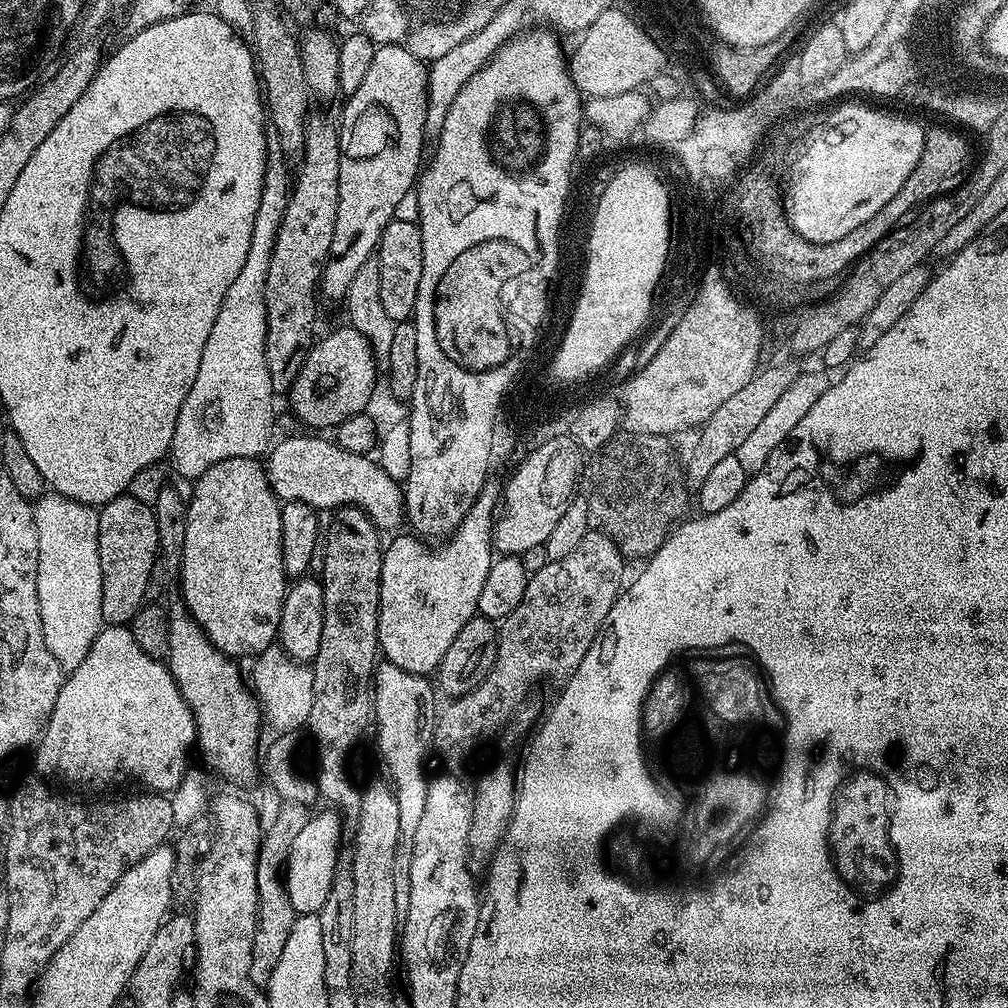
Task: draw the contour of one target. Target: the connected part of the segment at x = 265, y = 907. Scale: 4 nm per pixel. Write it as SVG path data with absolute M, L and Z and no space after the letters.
M284 802L277 810L272 825L267 825L260 841L260 853L256 863L256 877L258 878L258 911L256 912L256 933L254 934L254 950L250 958L250 978L257 986L267 985L270 974L274 974L274 966L278 966L278 958L282 958L282 950L286 947L286 938L290 938L290 930L296 921L297 912L290 906L288 885L286 883L286 865L288 855L298 838L298 833L303 830L310 815L309 809L303 804Z

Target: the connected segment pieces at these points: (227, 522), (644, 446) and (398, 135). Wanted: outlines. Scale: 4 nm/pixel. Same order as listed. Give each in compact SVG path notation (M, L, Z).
M257 457L226 458L211 466L191 486L192 496L190 492L186 500L186 542L178 569L179 599L220 652L231 658L247 652L259 654L277 643L282 602L290 583L282 566L281 501L270 486L265 465Z
M620 430L583 469L583 483L588 483L588 519L616 543L629 561L647 561L660 549L674 525L689 515L690 492L682 479L681 461L679 464L672 453L672 443L666 436Z
M397 44L379 45L374 54L374 59L370 62L370 71L367 72L366 78L358 86L358 90L354 90L352 96L347 97L343 101L344 117L338 120L338 131L340 134L340 165L338 166L338 218L334 218L334 238L330 238L330 254L328 260L324 264L324 274L320 281L319 295L324 296L328 300L343 301L346 290L350 290L350 282L358 275L358 269L373 259L376 247L380 245L382 238L382 230L386 230L386 226L395 217L398 210L398 202L402 202L402 198L406 198L417 183L418 177L422 172L422 161L424 156L424 143L426 137L424 135L424 127L426 126L426 110L428 109L428 68L425 61L419 60L414 54L410 54L410 50L406 50Z

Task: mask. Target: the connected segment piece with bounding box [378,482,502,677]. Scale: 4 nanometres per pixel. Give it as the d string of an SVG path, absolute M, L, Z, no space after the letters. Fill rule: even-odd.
M485 483L474 506L456 527L455 533L439 545L440 552L427 552L415 535L396 536L383 549L380 571L380 613L378 648L383 659L415 676L427 677L440 667L458 630L477 615L478 594L494 559L492 525L502 492Z

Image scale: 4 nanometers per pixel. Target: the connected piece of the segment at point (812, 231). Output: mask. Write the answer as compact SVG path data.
M844 104L841 108L836 108L832 112L832 118L827 121L826 126L821 127L815 133L814 139L809 143L808 153L800 160L799 167L796 168L794 175L791 177L790 186L792 184L792 201L789 199L786 204L787 218L792 224L793 230L797 232L802 238L806 238L815 244L825 244L826 242L838 242L838 238L842 238L846 234L850 234L850 230L858 230L856 224L867 222L868 219L873 218L886 202L898 190L902 190L902 184L909 180L912 176L912 171L918 165L919 159L923 154L923 142L925 136L925 129L919 123L904 124L904 120L891 120L888 116L883 116L880 113L879 107L872 106L867 108L864 104Z

